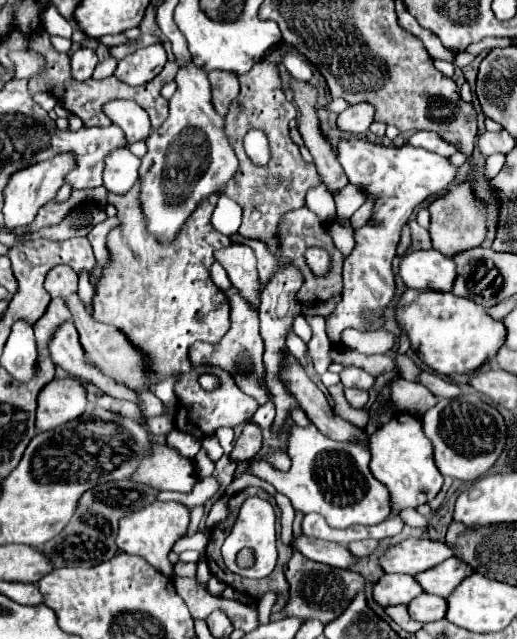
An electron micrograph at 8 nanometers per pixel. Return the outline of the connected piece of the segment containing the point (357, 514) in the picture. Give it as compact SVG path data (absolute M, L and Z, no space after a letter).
M312 424L306 428L290 426L286 436L286 452L292 460L292 468L288 472L280 472L262 461L249 463L247 473L270 482L280 494L288 496L296 512L316 512L334 528L348 528L352 524L380 524L388 518L388 490L368 470L370 448L366 442L332 440Z

